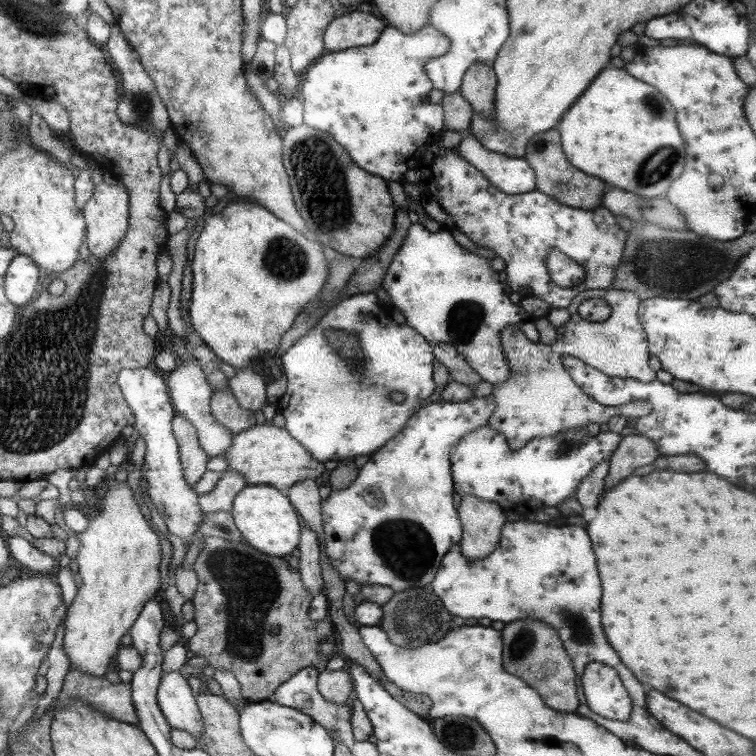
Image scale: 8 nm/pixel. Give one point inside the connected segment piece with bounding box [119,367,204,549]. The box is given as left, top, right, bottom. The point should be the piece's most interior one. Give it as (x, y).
(168, 487)

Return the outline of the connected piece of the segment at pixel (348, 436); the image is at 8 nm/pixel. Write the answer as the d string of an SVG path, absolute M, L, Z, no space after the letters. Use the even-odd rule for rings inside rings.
M375 293L356 294L341 301L336 307L328 310L308 334L300 337L288 352L281 355L287 391L278 401L278 413L284 415L285 429L299 439L318 462L326 463L332 460L353 462L356 456L372 456L372 453L379 452L388 441L403 432L408 421L420 408L420 402L432 396L434 392L432 344L415 327L397 324L391 314L384 310L388 307L382 306L380 302ZM328 329L352 334L354 338L360 340L364 354L362 368L354 368L352 362L348 362L344 356L338 354L338 349L332 348L332 343L326 335ZM394 390L402 392L405 396L400 404L391 399Z

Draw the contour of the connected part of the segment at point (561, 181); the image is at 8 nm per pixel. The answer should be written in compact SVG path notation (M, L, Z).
M558 125L546 133L540 133L531 138L527 146L527 161L535 176L538 179L538 190L544 194L551 195L560 203L565 203L571 207L580 207L584 210L592 210L602 206L603 196L606 193L606 184L598 178L592 178L580 170L576 170L564 156L562 146L560 146L560 132Z

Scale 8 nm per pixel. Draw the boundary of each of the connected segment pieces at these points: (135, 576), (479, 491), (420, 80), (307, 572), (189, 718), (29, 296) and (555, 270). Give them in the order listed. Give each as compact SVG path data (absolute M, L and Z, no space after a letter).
M114 480L105 497L105 510L99 517L91 518L90 528L83 533L72 532L78 536L81 548L77 555L79 573L83 584L78 589L78 595L69 607L66 622L66 651L74 661L72 669L78 669L97 677L104 677L116 668L117 656L123 647L122 638L128 634L139 618L144 605L151 601L160 588L158 564L162 562L162 546L160 536L150 528L146 516L140 512L134 492L130 490L128 481L120 483Z
M489 423L484 425L484 428L476 429L468 433L468 436L464 436L460 444L456 445L455 452L452 452L451 462L456 492L461 497L472 494L476 498L499 503L504 513L528 515L547 506L558 506L576 492L582 479L590 474L592 468L612 458L618 448L618 442L622 440L620 433L606 431L592 436L587 428L580 427L580 429L564 429L552 436L535 436L532 441L515 451L511 449L507 438Z
M428 24L413 34L403 34L396 27L388 25L372 46L324 54L302 80L303 122L331 134L352 154L352 158L356 158L356 162L360 162L364 170L389 181L402 182L407 170L420 167L423 151L444 130L442 105L428 102L432 80L426 71L427 62L444 56L451 48L451 40L437 29Z
M304 522L304 532L299 544L300 558L299 571L302 574L303 582L310 591L312 598L320 594L325 582L322 578L320 564L320 543L314 531L310 530L308 523Z
M180 671L162 675L158 687L158 706L171 728L184 730L198 739L203 737L203 715L199 710L198 698L194 697L187 678Z
M20 254L14 260L7 279L7 294L12 303L26 306L40 293L40 266L30 256Z
M552 250L547 254L545 264L552 282L560 288L574 288L582 284L586 278L584 268L558 250Z

